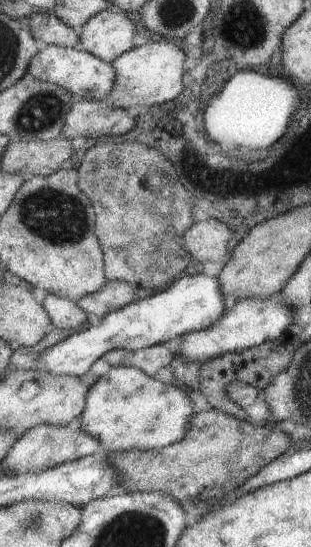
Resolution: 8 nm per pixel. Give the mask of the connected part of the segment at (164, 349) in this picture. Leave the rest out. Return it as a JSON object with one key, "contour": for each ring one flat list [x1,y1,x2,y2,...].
{"contour":[[166,343,136,351,117,349,106,354,104,359,111,367,130,366,154,376,160,368,169,366,174,360,174,349]]}

